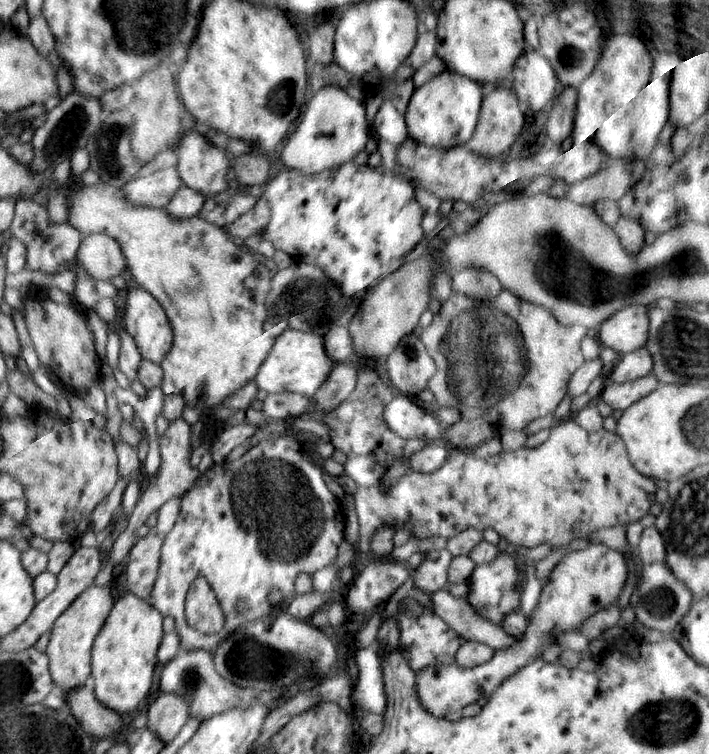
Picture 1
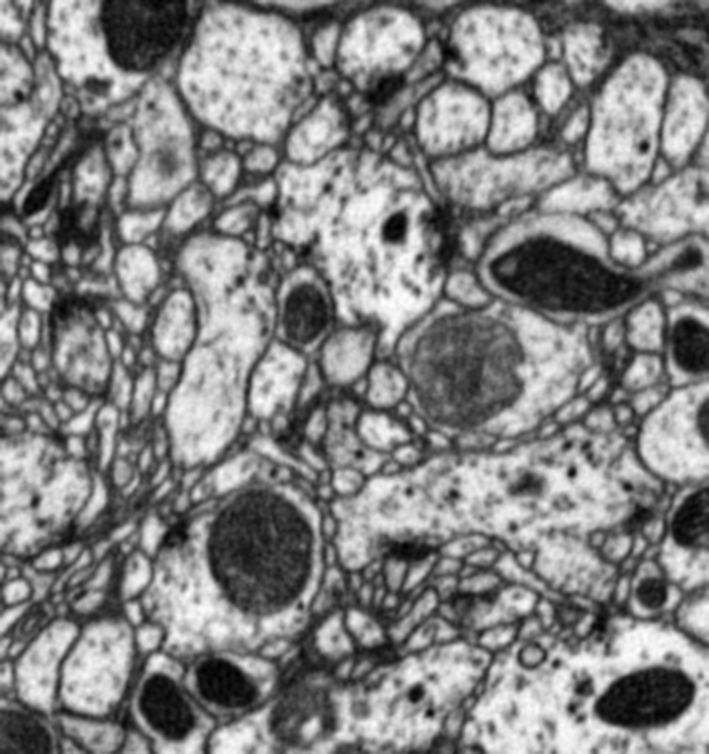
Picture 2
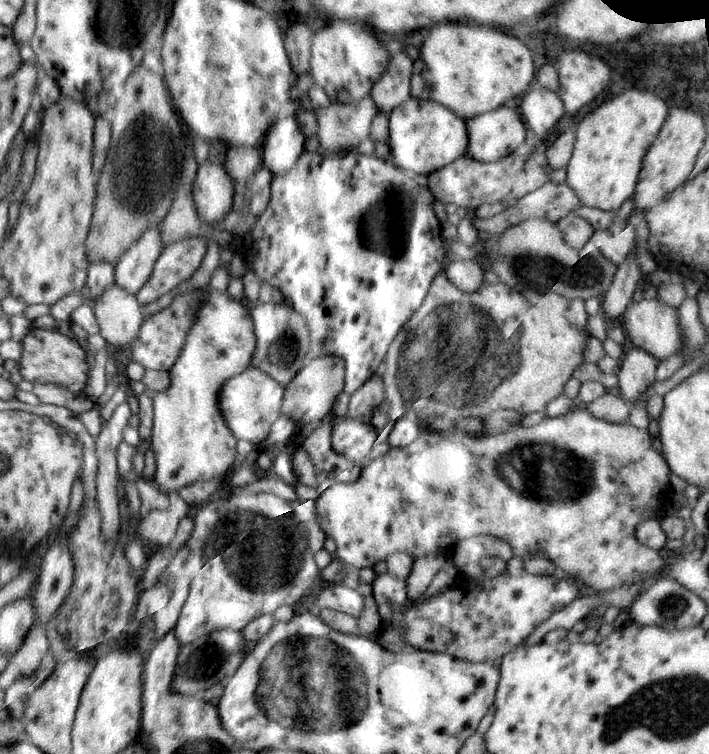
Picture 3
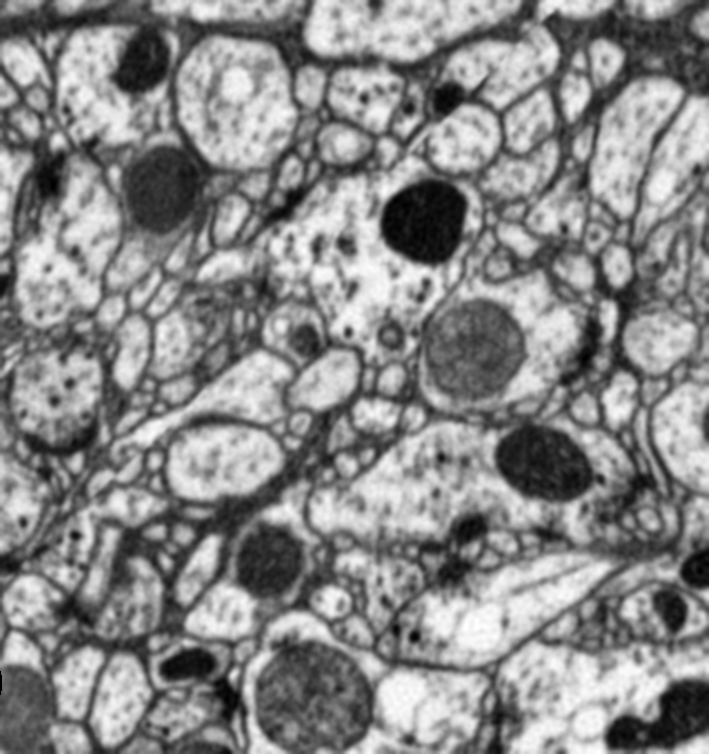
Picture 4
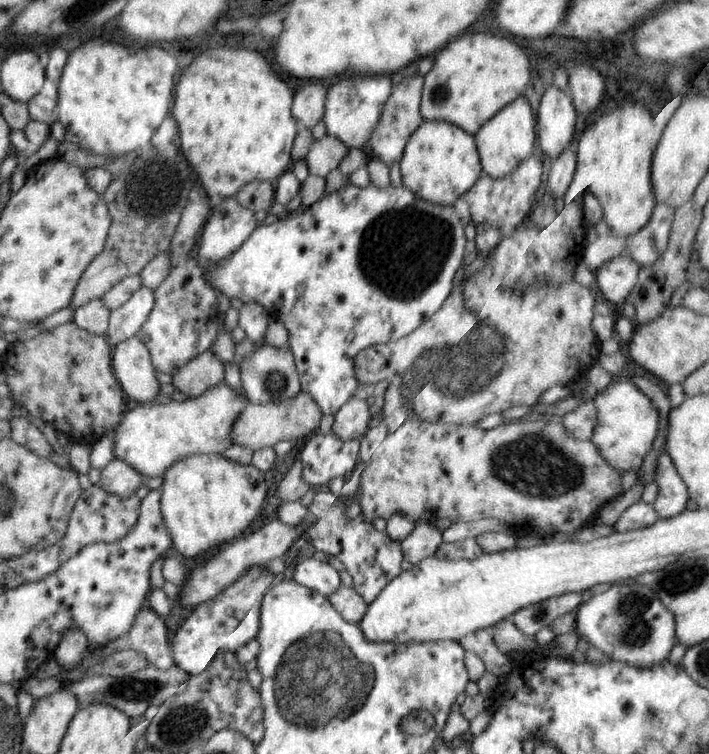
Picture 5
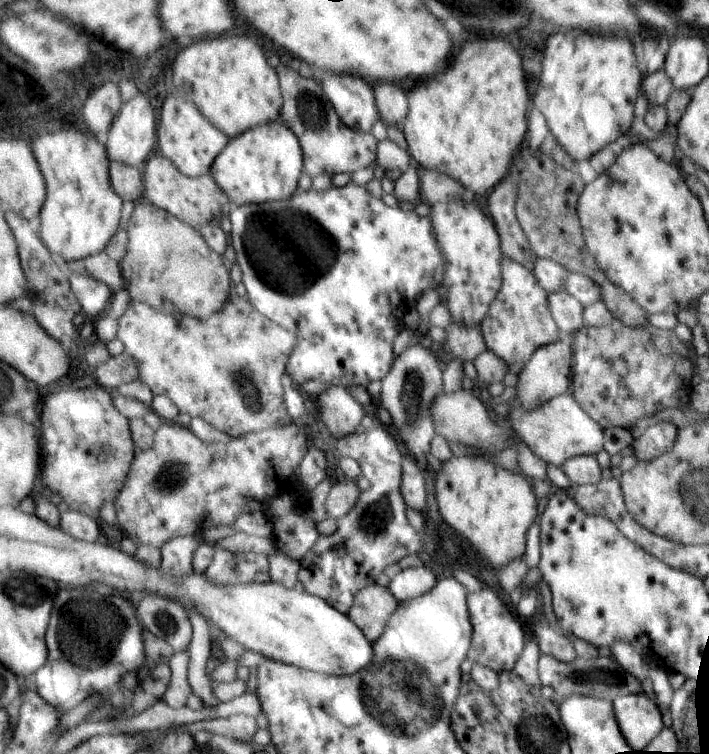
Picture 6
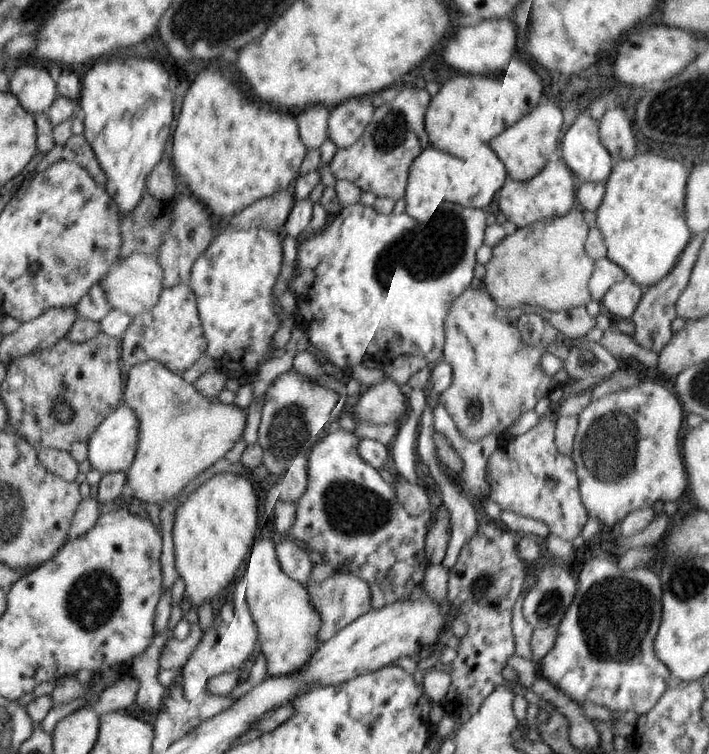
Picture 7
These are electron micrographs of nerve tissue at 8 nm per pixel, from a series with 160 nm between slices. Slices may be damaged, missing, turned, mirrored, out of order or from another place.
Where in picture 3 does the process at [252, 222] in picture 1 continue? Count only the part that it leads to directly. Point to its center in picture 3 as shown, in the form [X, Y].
[182, 259]

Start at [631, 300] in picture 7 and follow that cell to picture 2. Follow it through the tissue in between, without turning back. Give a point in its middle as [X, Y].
[628, 248]

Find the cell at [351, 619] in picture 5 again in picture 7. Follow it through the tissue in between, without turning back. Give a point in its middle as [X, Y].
[343, 598]

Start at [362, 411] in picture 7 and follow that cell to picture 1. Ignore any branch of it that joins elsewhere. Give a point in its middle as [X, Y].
[408, 369]

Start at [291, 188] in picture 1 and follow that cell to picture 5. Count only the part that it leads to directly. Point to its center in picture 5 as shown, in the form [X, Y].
[359, 268]

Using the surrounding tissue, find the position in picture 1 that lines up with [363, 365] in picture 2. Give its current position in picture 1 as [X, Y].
[376, 355]

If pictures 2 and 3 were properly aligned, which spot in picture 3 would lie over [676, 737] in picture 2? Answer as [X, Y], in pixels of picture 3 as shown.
[702, 741]

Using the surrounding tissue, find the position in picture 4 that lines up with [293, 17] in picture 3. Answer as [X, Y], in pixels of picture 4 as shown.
[307, 37]

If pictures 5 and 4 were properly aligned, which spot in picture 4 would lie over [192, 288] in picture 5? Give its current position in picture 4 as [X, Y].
[204, 292]

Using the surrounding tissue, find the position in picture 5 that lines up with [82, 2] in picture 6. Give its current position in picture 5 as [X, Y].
[611, 0]

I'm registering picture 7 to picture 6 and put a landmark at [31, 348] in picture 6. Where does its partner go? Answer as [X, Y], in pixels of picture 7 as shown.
[676, 347]

